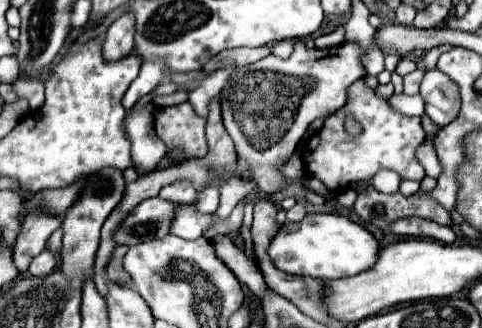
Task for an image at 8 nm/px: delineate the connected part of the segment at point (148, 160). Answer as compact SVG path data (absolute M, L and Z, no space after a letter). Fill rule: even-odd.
M149 102L141 110L127 112L125 116L125 134L131 142L131 158L139 174L147 174L157 168L159 160L165 156L165 144L157 138L153 130L153 114L157 106Z

